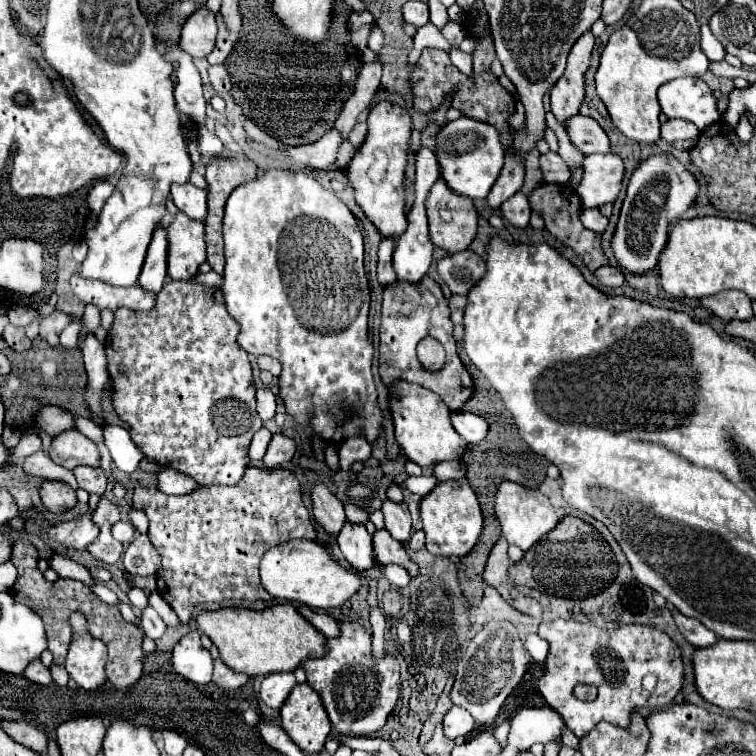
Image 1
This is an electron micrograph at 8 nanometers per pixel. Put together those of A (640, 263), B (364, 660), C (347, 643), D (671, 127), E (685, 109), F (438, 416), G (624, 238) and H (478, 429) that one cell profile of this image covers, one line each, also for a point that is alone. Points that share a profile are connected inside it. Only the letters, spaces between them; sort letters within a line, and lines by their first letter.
A G
B C
D
E
F
H

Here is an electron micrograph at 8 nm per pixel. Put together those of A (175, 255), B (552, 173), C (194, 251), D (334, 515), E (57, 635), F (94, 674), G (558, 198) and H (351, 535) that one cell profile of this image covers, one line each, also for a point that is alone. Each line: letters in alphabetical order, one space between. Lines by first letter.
A C
B
D
E
F
G
H

